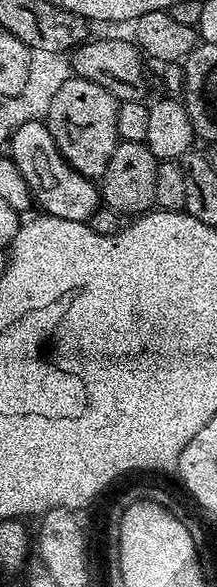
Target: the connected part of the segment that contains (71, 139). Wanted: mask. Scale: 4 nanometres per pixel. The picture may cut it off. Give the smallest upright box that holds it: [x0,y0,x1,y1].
[45,77,121,181]

